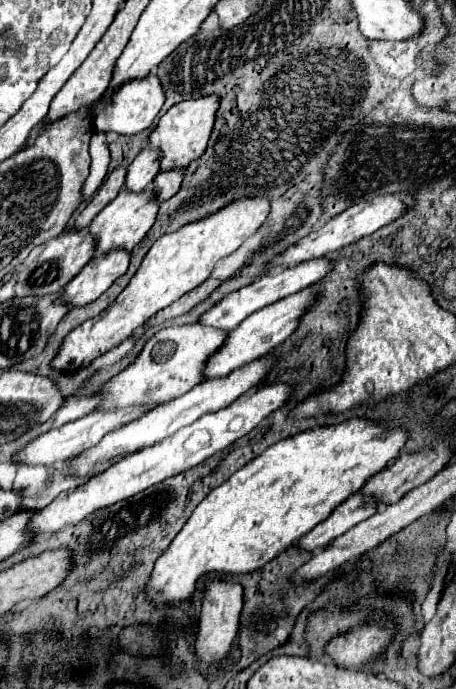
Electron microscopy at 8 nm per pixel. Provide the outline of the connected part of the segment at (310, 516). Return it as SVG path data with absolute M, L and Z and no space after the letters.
M346 421L274 443L226 483L212 489L192 511L182 531L156 559L146 585L148 603L160 609L188 601L196 593L196 581L208 573L242 575L258 571L326 519L368 477L396 459L404 441L402 429Z

